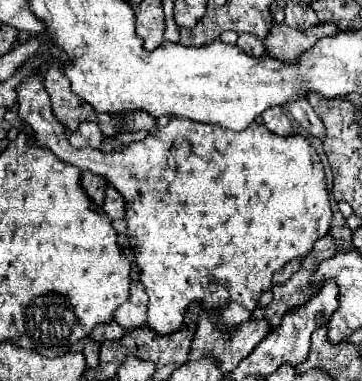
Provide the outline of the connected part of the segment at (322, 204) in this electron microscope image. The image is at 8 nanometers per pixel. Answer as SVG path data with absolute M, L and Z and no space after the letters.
M21 83L17 87L17 105L19 105L19 117L33 127L35 139L37 139L39 145L45 145L61 161L75 165L79 171L91 171L95 175L105 177L107 183L113 185L123 195L123 199L125 199L125 221L127 221L125 235L129 237L129 249L135 253L135 265L139 269L139 279L145 285L145 293L149 295L147 327L151 331L155 331L157 335L171 335L171 333L179 331L181 325L183 325L183 315L193 301L199 301L203 311L209 313L209 317L211 317L211 313L217 313L215 315L215 327L219 331L235 331L243 321L247 321L251 317L253 309L257 307L261 293L269 291L273 273L277 273L291 259L305 257L313 249L313 243L317 239L325 237L327 231L329 231L331 203L329 203L329 195L327 195L327 181L325 181L323 163L321 163L317 151L313 149L311 141L301 137L301 135L279 137L279 135L269 133L265 129L265 125L259 125L259 123L251 123L245 131L233 133L233 131L225 131L223 127L209 127L205 123L193 123L189 119L171 119L165 127L147 135L143 141L135 141L135 143L131 143L131 145L127 145L119 151L103 153L103 151L93 149L93 147L83 147L83 149L71 147L71 143L65 139L63 125L57 125L57 121L55 121L55 125L39 125L39 109L21 109Z

